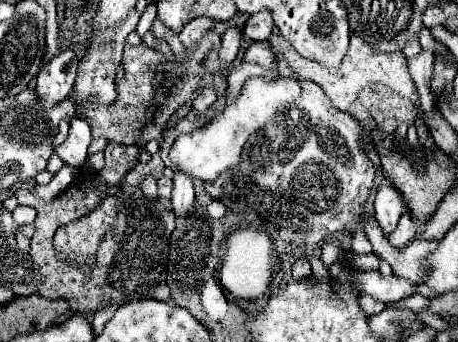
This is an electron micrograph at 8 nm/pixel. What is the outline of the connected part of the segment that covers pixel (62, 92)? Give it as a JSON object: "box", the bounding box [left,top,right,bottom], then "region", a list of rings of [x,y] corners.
{"box":[38,47,76,103],"region":[[[64,47],[38,73],[38,97],[46,103],[58,103],[70,95],[76,81],[76,53]]]}

